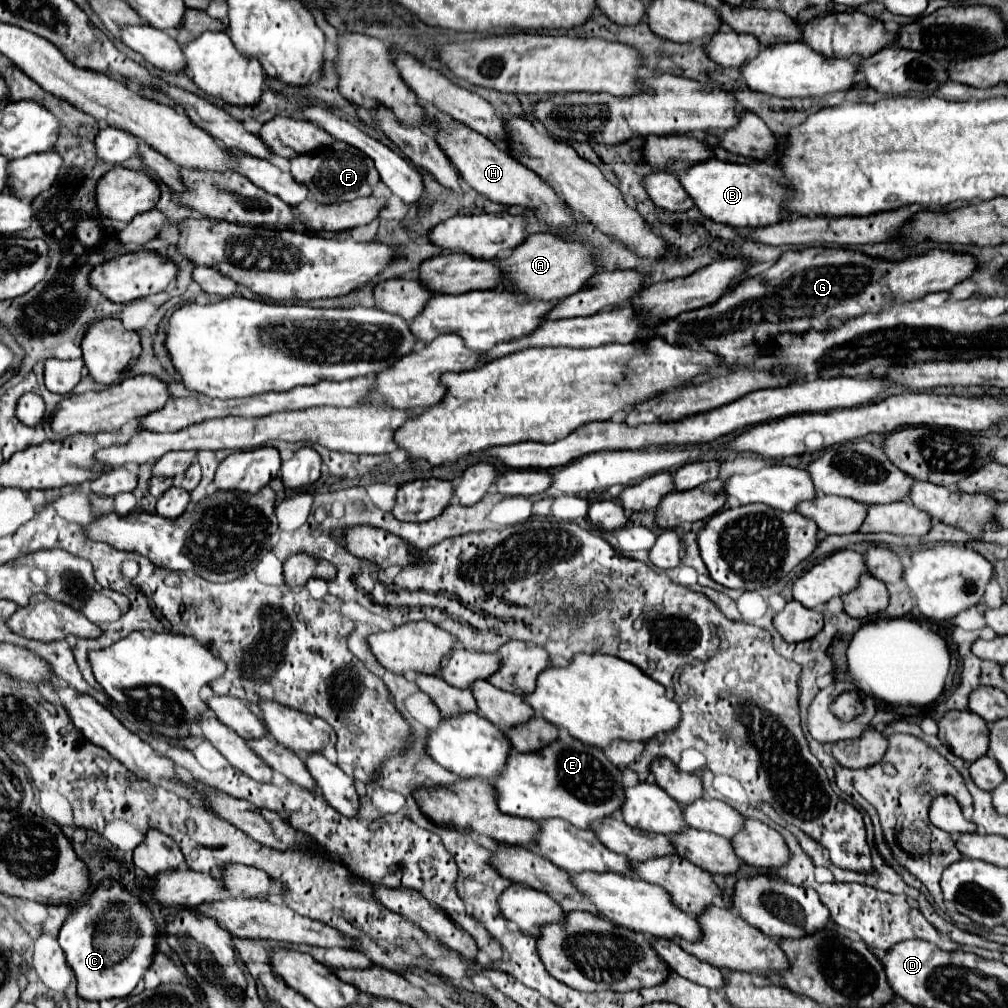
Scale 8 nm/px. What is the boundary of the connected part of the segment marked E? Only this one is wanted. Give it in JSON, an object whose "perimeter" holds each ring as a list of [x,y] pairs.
{"perimeter":[[[563,734],[557,742],[535,754],[511,752],[503,776],[493,782],[499,796],[499,810],[529,820],[563,818],[581,830],[591,830],[593,822],[613,816],[623,806],[623,772],[611,764],[603,750],[583,744]]]}

